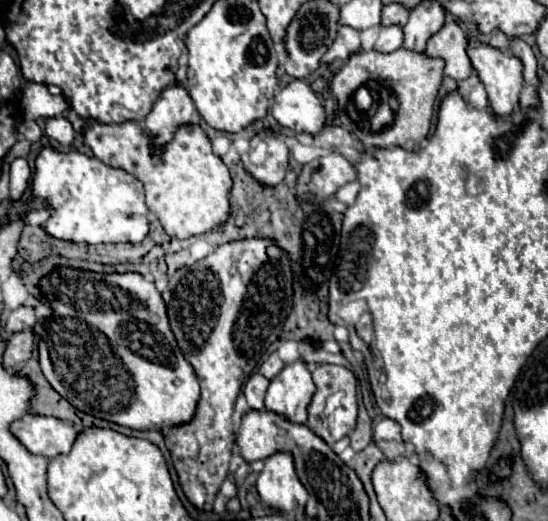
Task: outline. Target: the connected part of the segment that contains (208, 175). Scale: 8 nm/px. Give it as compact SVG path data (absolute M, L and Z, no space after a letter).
M89 122L85 140L101 162L127 170L143 182L147 208L157 216L169 236L185 240L189 236L211 232L227 222L231 174L223 160L213 154L207 134L197 124L181 126L165 150L151 148L151 140L137 126L137 122Z

